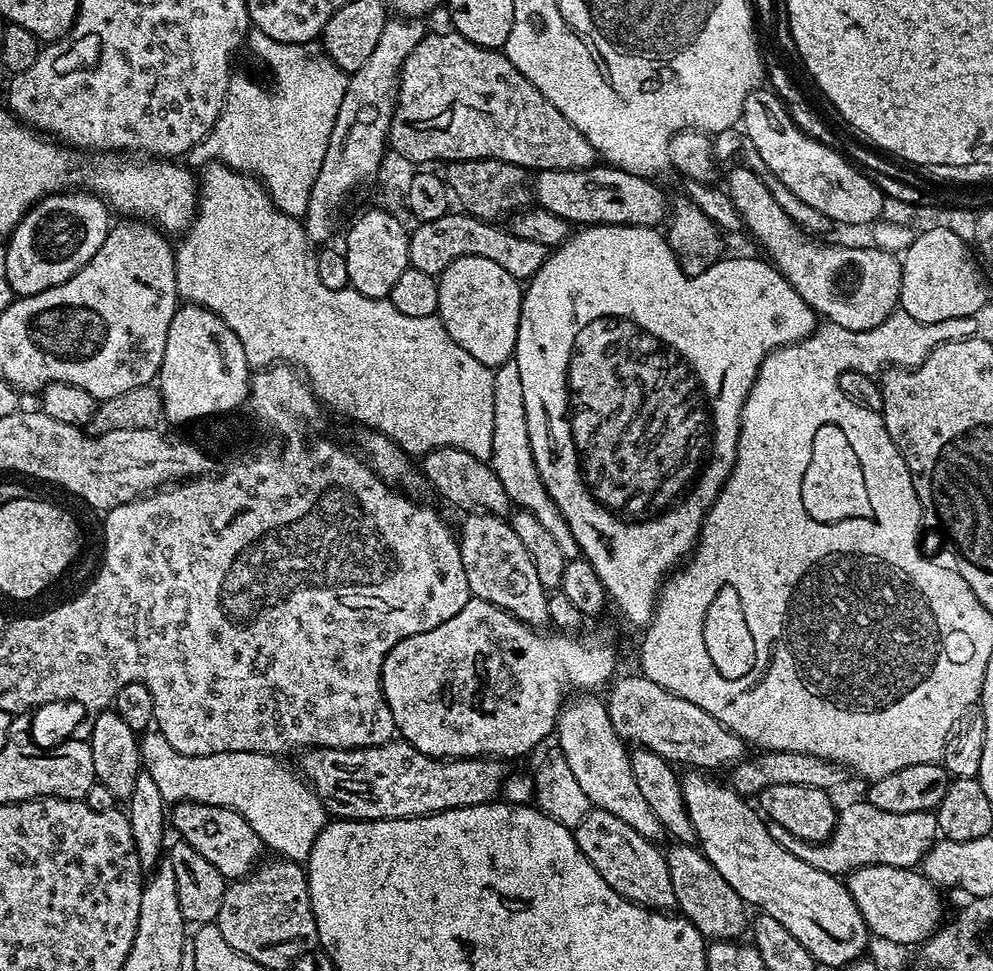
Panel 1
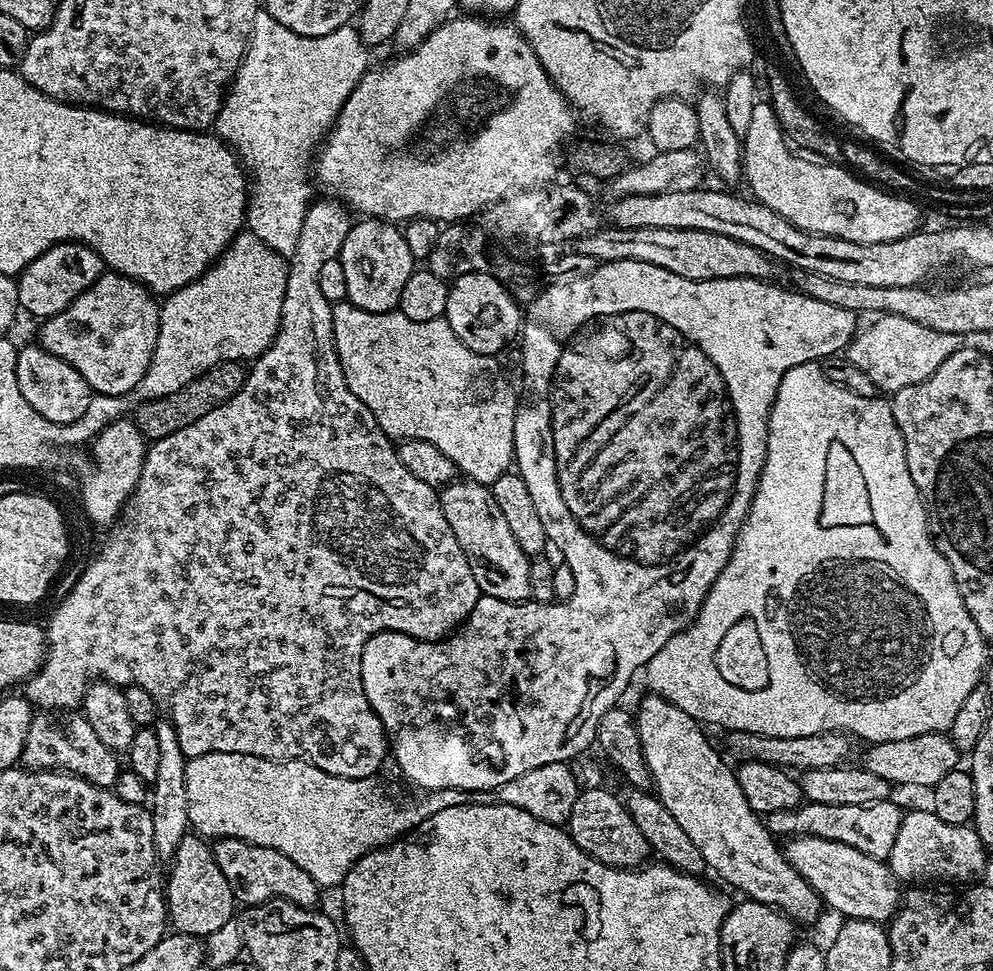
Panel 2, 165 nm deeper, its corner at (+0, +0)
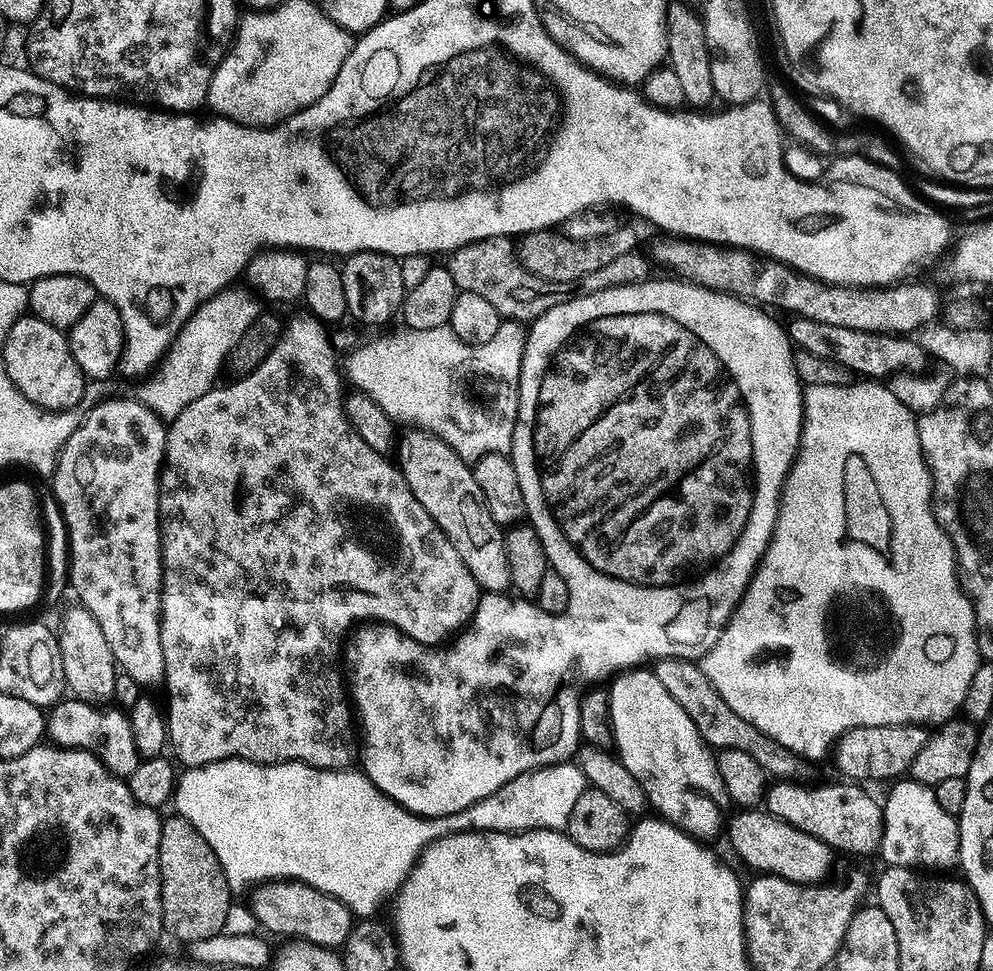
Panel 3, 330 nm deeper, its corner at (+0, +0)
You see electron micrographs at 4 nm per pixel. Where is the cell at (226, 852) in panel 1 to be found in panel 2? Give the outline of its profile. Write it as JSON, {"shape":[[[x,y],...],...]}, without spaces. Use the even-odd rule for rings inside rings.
{"shape":[[[238,838],[217,839],[211,845],[211,850],[214,862],[218,862],[218,870],[222,870],[222,878],[230,882],[232,899],[237,905],[251,906],[264,904],[267,900],[289,900],[309,910],[317,907],[316,899],[322,895],[320,885],[310,878],[310,874],[306,874],[306,870],[302,870],[302,866],[298,866],[298,862],[290,862],[286,854]]]}

